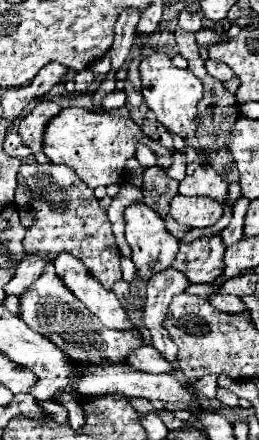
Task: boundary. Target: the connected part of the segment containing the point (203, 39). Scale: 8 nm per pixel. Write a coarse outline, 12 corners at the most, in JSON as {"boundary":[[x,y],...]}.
{"boundary":[[202,28],[196,34],[198,46],[228,42],[230,36],[216,34],[212,28]]}

